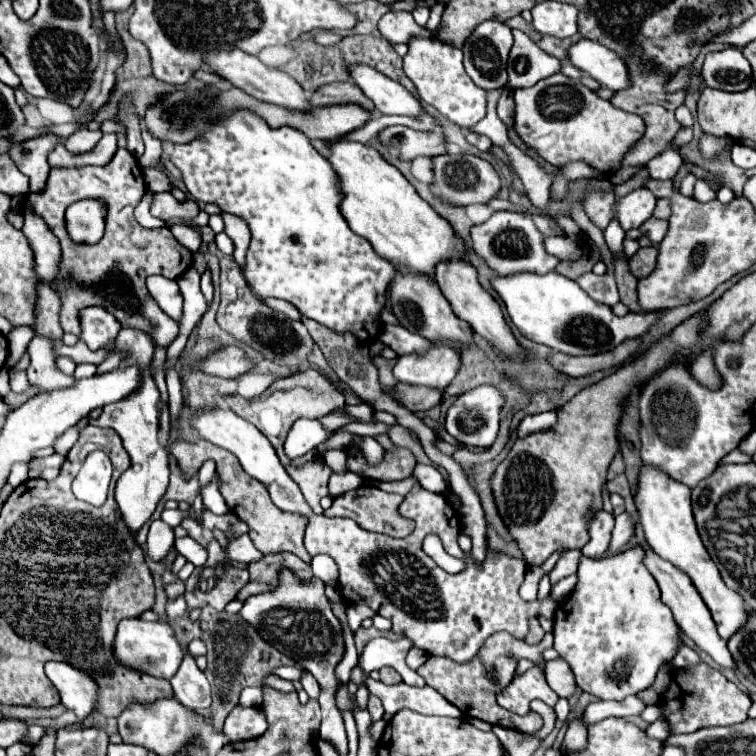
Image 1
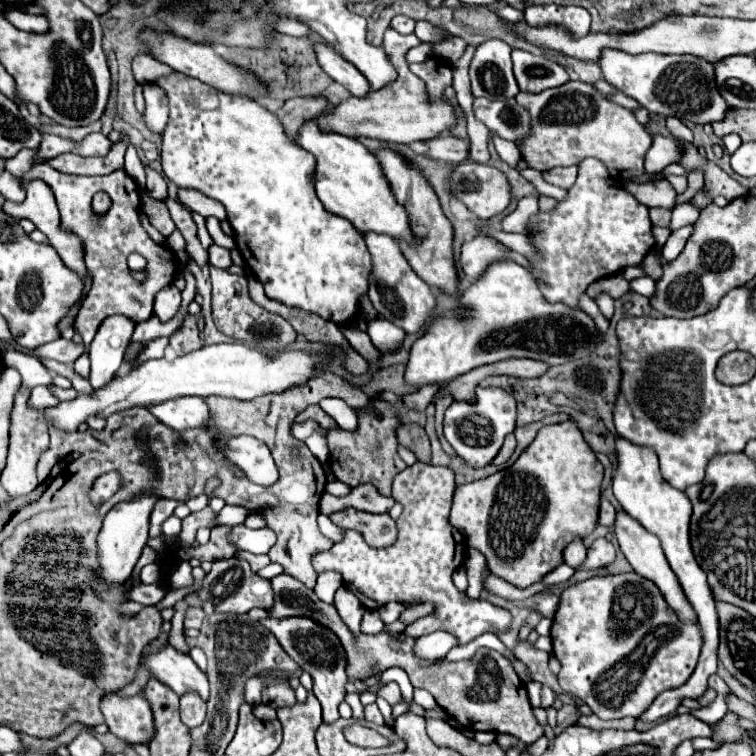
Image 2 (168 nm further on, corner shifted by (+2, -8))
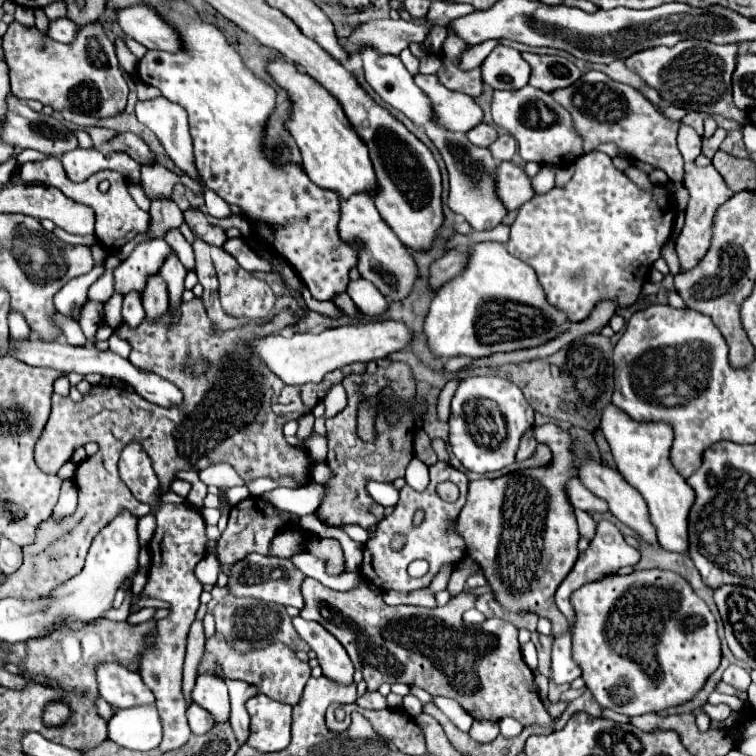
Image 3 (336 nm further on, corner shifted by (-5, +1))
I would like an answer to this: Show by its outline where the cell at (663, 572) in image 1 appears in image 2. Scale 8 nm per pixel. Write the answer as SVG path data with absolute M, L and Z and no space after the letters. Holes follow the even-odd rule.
M617 512L617 520L615 520L615 528L613 528L613 530L615 530L617 542L619 542L625 558L627 558L629 564L633 566L633 570L635 570L637 574L641 574L643 578L651 580L651 582L661 590L661 594L665 596L665 602L669 604L669 608L671 608L673 612L677 612L677 618L679 618L681 622L693 622L693 624L697 624L697 614L695 614L691 602L687 600L687 596L685 596L685 592L683 592L683 588L681 588L675 572L673 572L671 566L667 564L667 560L665 560L665 556L663 556L663 550L661 550L661 546L659 546L659 540L657 540L653 534L649 534L639 522L635 522L635 520L633 520L629 514L625 514L625 512Z

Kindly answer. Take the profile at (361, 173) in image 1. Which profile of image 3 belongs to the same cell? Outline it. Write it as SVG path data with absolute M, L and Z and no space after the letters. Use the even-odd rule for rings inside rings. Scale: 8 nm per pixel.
M272 59L266 69L274 79L276 89L286 91L288 99L292 101L290 119L284 125L294 137L296 145L300 147L304 171L312 179L312 183L316 183L322 189L336 191L344 199L348 199L354 193L366 193L368 189L376 187L376 175L370 163L368 147L358 139L338 99L322 85L318 85L308 73L300 71L296 65L288 61Z

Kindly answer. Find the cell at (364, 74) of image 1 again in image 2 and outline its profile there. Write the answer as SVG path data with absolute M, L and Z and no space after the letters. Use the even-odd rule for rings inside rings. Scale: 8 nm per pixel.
M317 44L315 48L317 52L317 60L319 66L341 86L345 86L353 96L357 98L365 98L369 90L369 82L365 80L365 76L361 76L361 72L357 72L357 68L353 64L349 64L343 56L339 56L331 46L325 44Z

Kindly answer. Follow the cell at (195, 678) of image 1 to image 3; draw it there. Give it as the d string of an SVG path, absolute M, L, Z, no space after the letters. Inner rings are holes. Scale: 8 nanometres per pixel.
M192 703L188 707L188 725L194 735L204 735L212 729L214 721L212 721L212 715L208 715L208 711L204 711L200 705Z

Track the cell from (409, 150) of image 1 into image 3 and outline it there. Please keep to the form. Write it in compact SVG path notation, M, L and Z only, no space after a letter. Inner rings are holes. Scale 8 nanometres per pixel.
M482 123L478 127L474 127L472 131L466 133L468 139L474 143L474 145L480 145L480 147L490 147L496 139L498 139L498 131L494 125L488 125L488 123Z

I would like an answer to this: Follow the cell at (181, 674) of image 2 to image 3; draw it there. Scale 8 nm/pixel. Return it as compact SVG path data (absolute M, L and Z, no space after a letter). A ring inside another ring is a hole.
M200 675L196 679L196 687L192 691L192 699L206 709L216 723L230 721L230 697L228 687L214 675Z

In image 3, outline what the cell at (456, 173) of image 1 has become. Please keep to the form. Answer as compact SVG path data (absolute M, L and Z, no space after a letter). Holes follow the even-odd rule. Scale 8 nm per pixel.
M510 161L500 163L496 189L508 211L520 209L526 201L534 197L534 189L530 185L530 177L526 175L526 171Z

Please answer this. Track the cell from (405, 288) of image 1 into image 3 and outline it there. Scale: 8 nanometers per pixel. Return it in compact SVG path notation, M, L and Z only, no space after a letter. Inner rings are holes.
M356 193L348 199L340 199L340 221L338 221L338 235L344 243L354 245L360 243L358 249L358 273L362 279L368 279L376 285L376 289L390 301L404 299L416 277L416 263L410 255L410 251L402 245L402 241L396 237L396 233L388 227L388 223L380 217L378 209L374 207L374 201L368 193Z

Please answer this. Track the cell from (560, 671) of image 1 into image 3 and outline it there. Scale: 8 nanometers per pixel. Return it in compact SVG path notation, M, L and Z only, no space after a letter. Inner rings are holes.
M560 431L562 439L554 441L554 463L540 469L526 469L504 475L500 479L478 479L470 481L468 499L456 519L456 533L462 535L468 547L468 555L482 567L488 585L492 587L494 599L512 613L536 613L546 617L552 623L554 635L564 633L568 627L566 617L556 609L554 593L556 587L564 581L564 575L572 569L572 563L578 559L578 525L574 509L564 495L564 483L576 473L572 467L572 441L570 435Z

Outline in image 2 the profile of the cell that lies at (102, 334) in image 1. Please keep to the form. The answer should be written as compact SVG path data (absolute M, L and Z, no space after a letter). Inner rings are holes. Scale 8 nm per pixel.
M109 316L101 322L93 342L89 344L89 382L93 388L101 388L103 384L107 384L121 368L123 354L131 340L133 328L135 324L125 316Z

